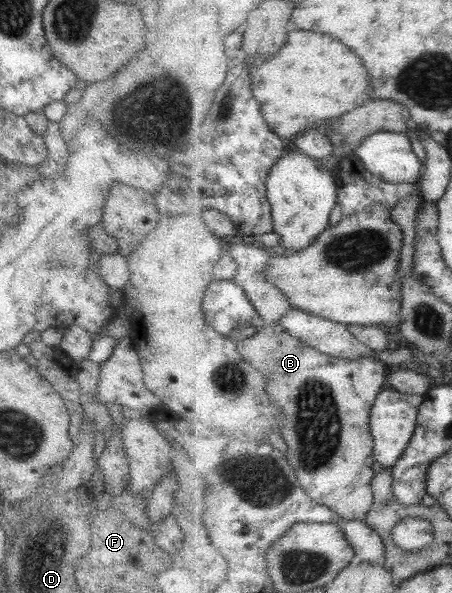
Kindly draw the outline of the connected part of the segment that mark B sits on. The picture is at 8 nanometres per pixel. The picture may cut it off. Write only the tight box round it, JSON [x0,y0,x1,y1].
[238,324,388,521]

